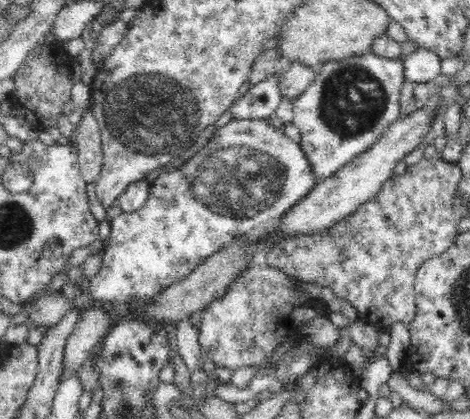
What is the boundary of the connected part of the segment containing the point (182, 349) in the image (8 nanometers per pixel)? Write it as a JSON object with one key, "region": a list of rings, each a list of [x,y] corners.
{"region":[[[183,320],[172,330],[173,347],[182,357],[186,367],[192,372],[200,371],[202,363],[200,362],[201,343],[199,342],[199,330],[194,328],[194,324]]]}

